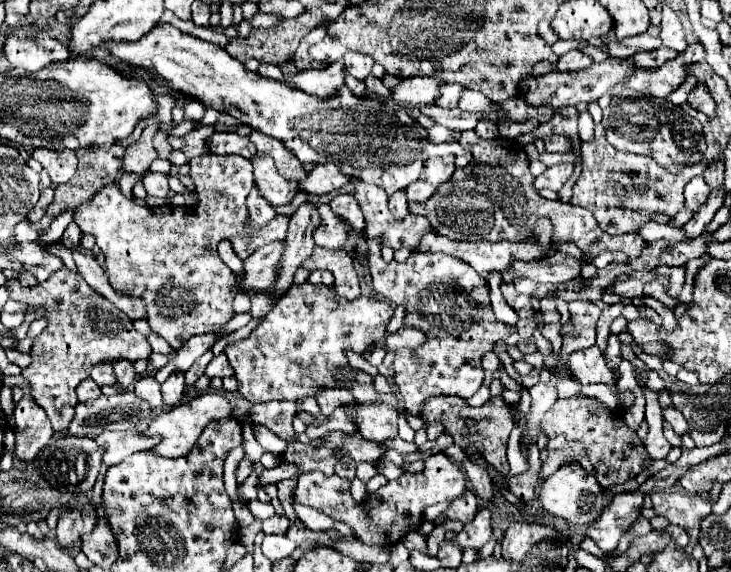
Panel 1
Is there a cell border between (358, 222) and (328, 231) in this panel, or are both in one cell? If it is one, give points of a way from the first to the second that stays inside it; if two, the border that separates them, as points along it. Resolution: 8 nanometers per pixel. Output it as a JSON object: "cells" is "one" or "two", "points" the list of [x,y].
{"cells":"two","points":[[330,204],[330,207],[333,209],[333,212],[335,212],[337,216],[340,216],[348,224],[348,227],[350,227],[351,230]]}

